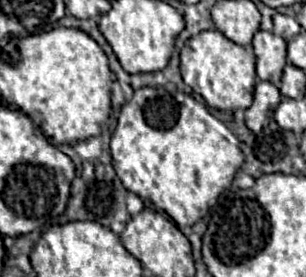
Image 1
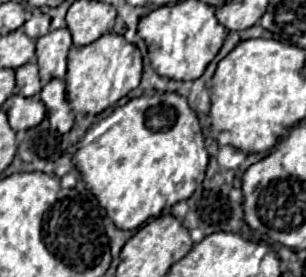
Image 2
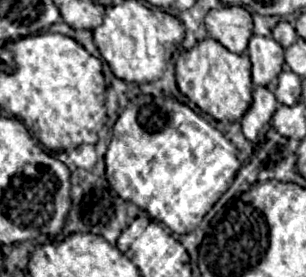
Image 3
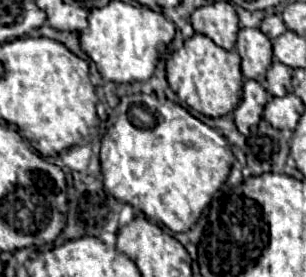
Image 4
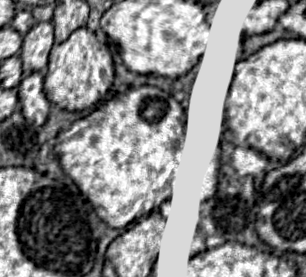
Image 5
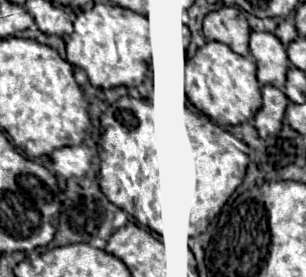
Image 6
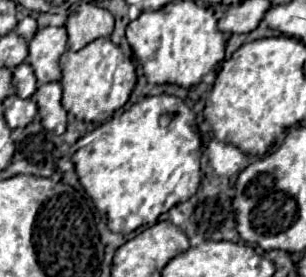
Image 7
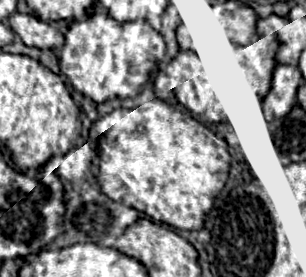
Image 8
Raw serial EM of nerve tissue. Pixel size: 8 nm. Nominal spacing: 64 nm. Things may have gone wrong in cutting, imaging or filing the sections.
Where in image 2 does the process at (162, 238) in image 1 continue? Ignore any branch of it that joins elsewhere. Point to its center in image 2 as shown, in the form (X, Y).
(144, 259)

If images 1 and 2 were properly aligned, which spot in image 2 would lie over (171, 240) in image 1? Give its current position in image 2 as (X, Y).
(142, 244)

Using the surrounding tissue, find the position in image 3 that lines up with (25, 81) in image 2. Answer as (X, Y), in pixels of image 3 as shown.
(291, 90)

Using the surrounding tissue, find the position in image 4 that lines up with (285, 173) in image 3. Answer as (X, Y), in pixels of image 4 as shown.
(279, 165)

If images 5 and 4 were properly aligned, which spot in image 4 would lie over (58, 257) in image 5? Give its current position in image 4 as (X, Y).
(231, 264)

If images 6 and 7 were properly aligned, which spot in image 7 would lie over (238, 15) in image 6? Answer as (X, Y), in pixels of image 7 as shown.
(76, 11)

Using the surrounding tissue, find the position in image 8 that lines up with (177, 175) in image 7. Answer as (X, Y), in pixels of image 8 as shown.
(124, 176)

